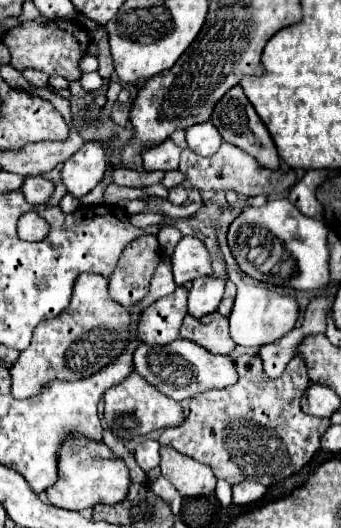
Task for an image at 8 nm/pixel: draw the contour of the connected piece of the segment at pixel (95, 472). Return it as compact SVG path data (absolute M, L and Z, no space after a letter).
M67 436L67 440L63 440L63 448L59 450L59 478L45 490L45 494L53 506L79 512L93 508L95 504L117 504L125 500L129 484L131 480L125 462L117 458L109 446L87 440L85 436Z

